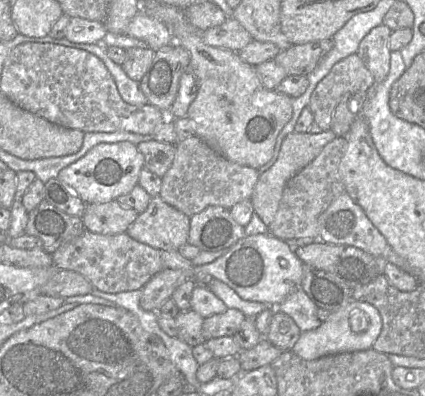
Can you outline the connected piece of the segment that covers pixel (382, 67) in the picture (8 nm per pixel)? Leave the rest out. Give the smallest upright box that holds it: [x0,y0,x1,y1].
[356,24,392,83]

